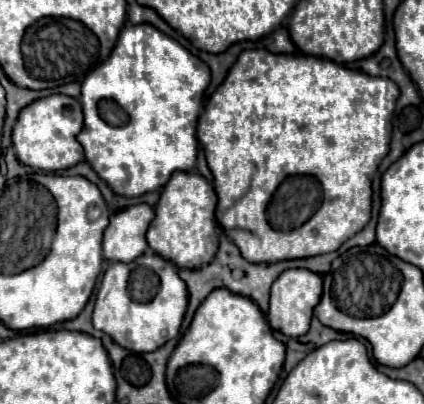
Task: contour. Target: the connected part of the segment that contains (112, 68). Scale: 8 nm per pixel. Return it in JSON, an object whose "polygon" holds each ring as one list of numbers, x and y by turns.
{"polygon":[[126,25,110,53,110,59,102,63,102,67,90,71,81,82,79,101,84,124,78,141,82,143,85,161,116,195,140,197,162,189,174,171,190,171,196,165,196,123,202,112,202,98,208,83,208,65,186,51,178,41,152,25]]}

